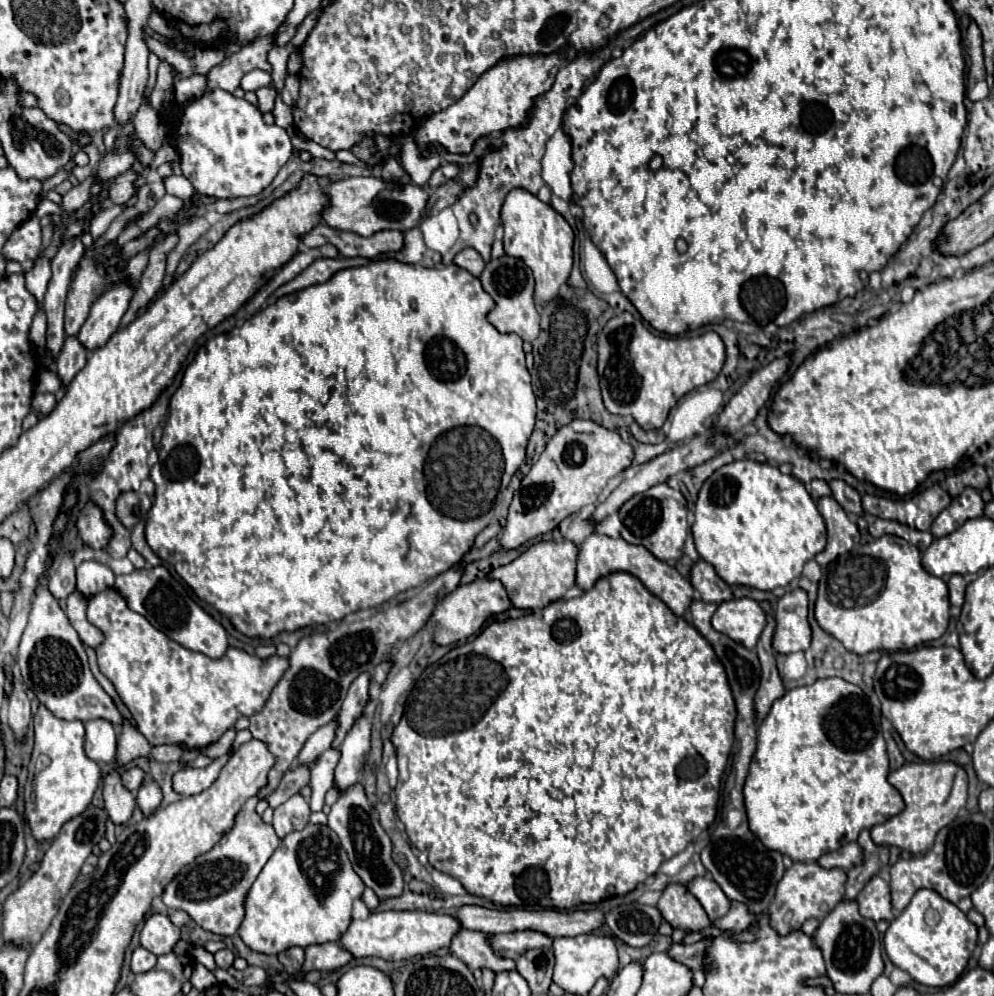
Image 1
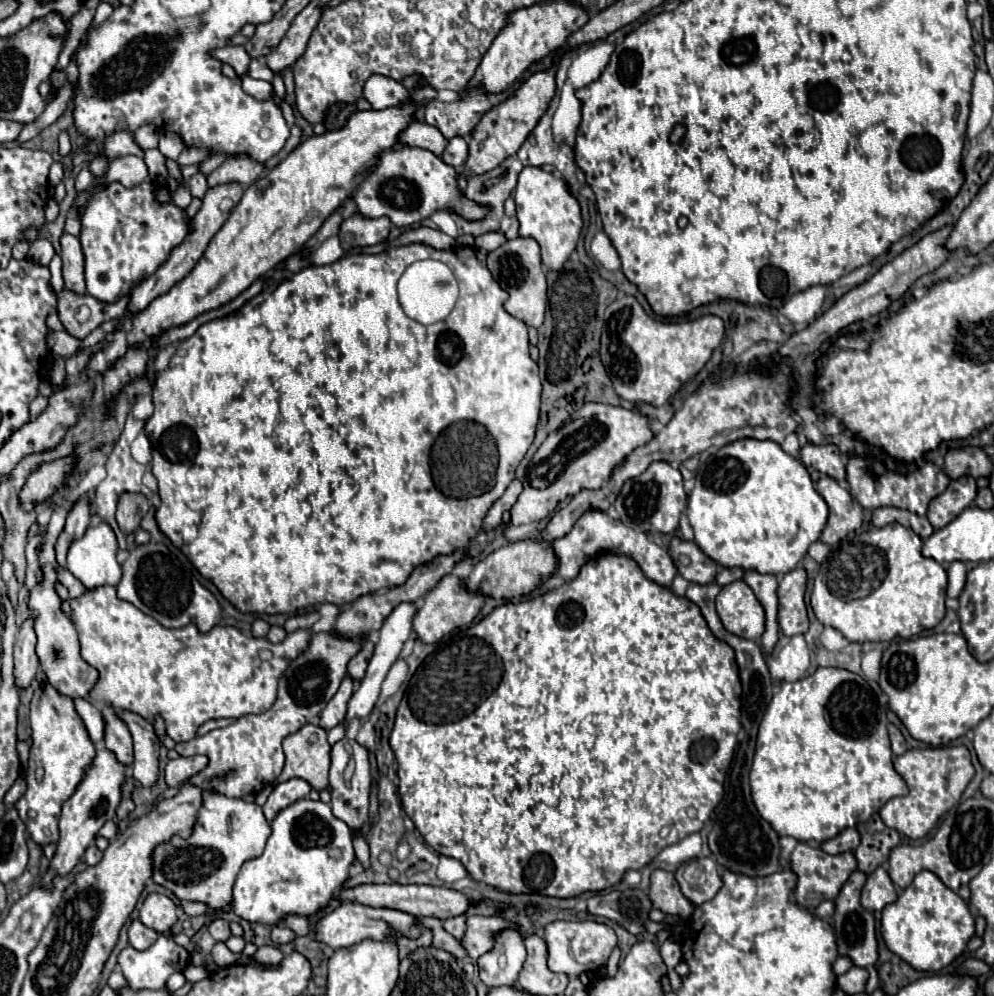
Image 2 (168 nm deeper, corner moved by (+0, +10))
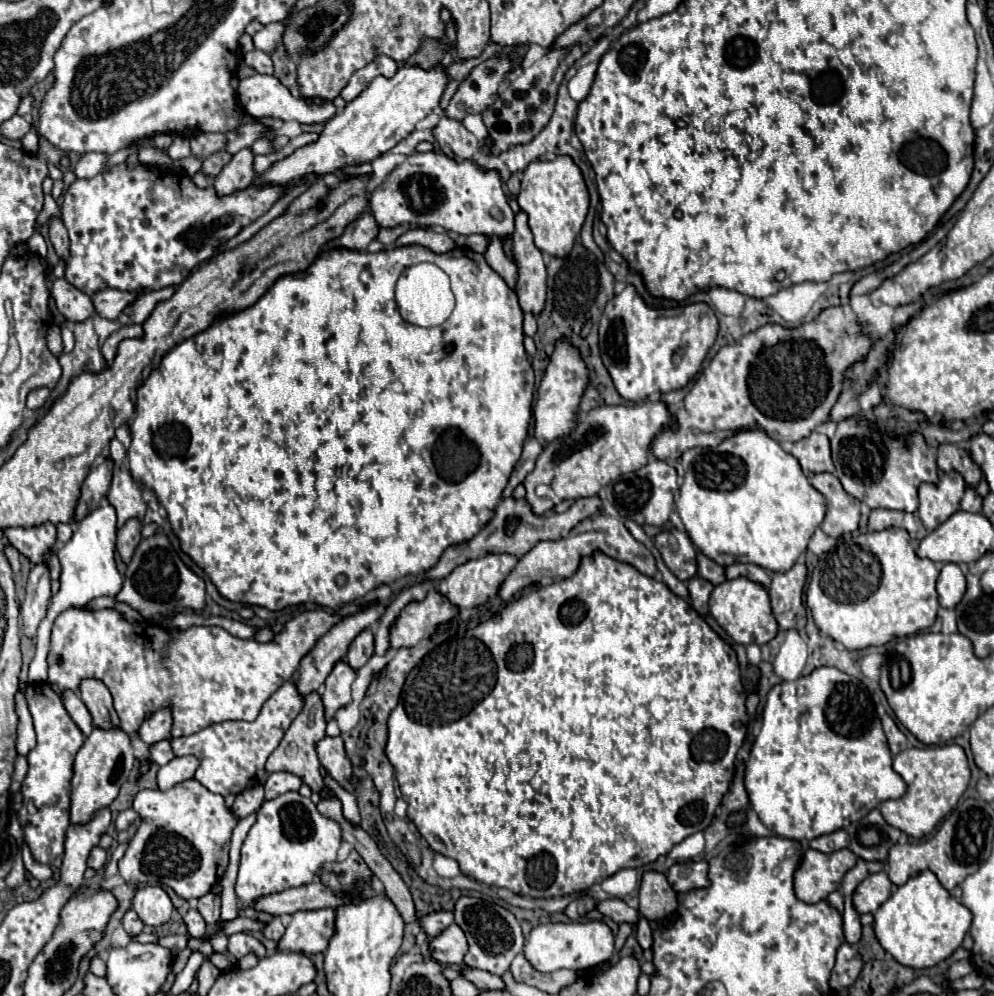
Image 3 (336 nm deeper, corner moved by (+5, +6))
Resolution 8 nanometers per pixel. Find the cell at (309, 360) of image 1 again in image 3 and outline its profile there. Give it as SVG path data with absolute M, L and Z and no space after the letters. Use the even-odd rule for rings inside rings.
M402 246L374 254L336 248L326 250L308 270L278 278L256 304L234 314L220 314L208 330L184 340L164 356L160 368L152 370L138 388L136 416L130 422L130 474L138 484L154 492L168 512L168 520L174 534L180 538L182 550L210 576L224 598L264 606L268 610L282 610L312 600L318 606L336 610L340 604L364 598L382 584L392 584L408 574L424 574L424 570L430 570L438 562L448 546L468 542L488 524L508 484L510 472L522 454L522 444L532 420L534 372L526 360L522 340L522 310L516 292L488 266L482 254L466 248L434 254L424 246ZM418 262L436 264L452 280L456 308L442 328L414 326L398 312L394 300L396 280L408 264ZM340 574L346 576L344 586L336 584Z

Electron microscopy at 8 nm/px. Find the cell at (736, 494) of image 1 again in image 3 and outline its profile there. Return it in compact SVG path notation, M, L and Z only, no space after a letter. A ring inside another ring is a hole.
M740 430L716 448L704 450L692 462L680 486L676 512L698 550L716 564L730 566L734 562L752 562L772 572L786 572L806 550L814 530L822 524L826 506L824 496L808 482L792 454L784 452L780 444L762 430Z

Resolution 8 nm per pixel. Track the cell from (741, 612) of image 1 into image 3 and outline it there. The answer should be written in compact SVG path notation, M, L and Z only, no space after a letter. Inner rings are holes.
M744 576L734 580L724 580L720 586L712 590L710 612L714 620L738 644L766 644L778 634L778 622L772 614L768 590L762 584L752 582L750 578L744 578Z

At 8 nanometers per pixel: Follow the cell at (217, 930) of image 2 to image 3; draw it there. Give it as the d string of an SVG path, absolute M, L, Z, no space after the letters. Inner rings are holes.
M208 892L204 894L204 898L198 898L196 908L206 920L206 924L214 924L220 918L220 896L214 892Z

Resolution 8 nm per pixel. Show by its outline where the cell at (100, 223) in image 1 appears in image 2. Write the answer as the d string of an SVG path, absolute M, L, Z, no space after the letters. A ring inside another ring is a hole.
M71 234L61 238L61 258L63 258L63 278L65 288L75 294L83 294L83 250L81 240Z

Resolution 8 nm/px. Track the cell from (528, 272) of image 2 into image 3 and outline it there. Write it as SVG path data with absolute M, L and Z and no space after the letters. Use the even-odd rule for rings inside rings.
M522 210L516 214L516 230L512 238L514 238L514 260L520 270L516 286L520 308L524 312L532 312L534 316L538 316L546 300L546 266L542 260L542 252L536 248L532 240L528 214L524 214Z

